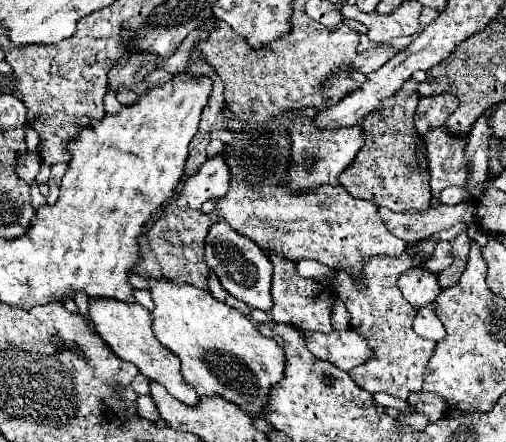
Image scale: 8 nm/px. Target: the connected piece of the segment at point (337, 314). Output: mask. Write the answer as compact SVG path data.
M334 298L334 307L331 315L333 330L346 330L349 326L349 313L344 302L339 298Z

